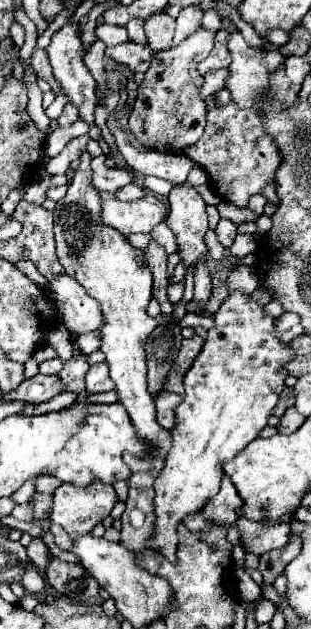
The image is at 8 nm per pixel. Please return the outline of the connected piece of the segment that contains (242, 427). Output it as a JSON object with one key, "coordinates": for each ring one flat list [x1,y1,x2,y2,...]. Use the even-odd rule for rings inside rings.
{"coordinates":[[240,289,224,297,212,319,214,327,208,329,200,355,182,379,186,395,174,411,176,423,170,431,172,445,160,475,154,481,156,533,146,547,162,551,170,561,174,561,178,545,176,525,186,513,198,509,206,497,212,497,218,491,224,473,222,461,238,455,266,427,266,421,278,403,278,395,286,387,284,379,288,371,284,365,294,359,292,345,276,337,276,319]]}

